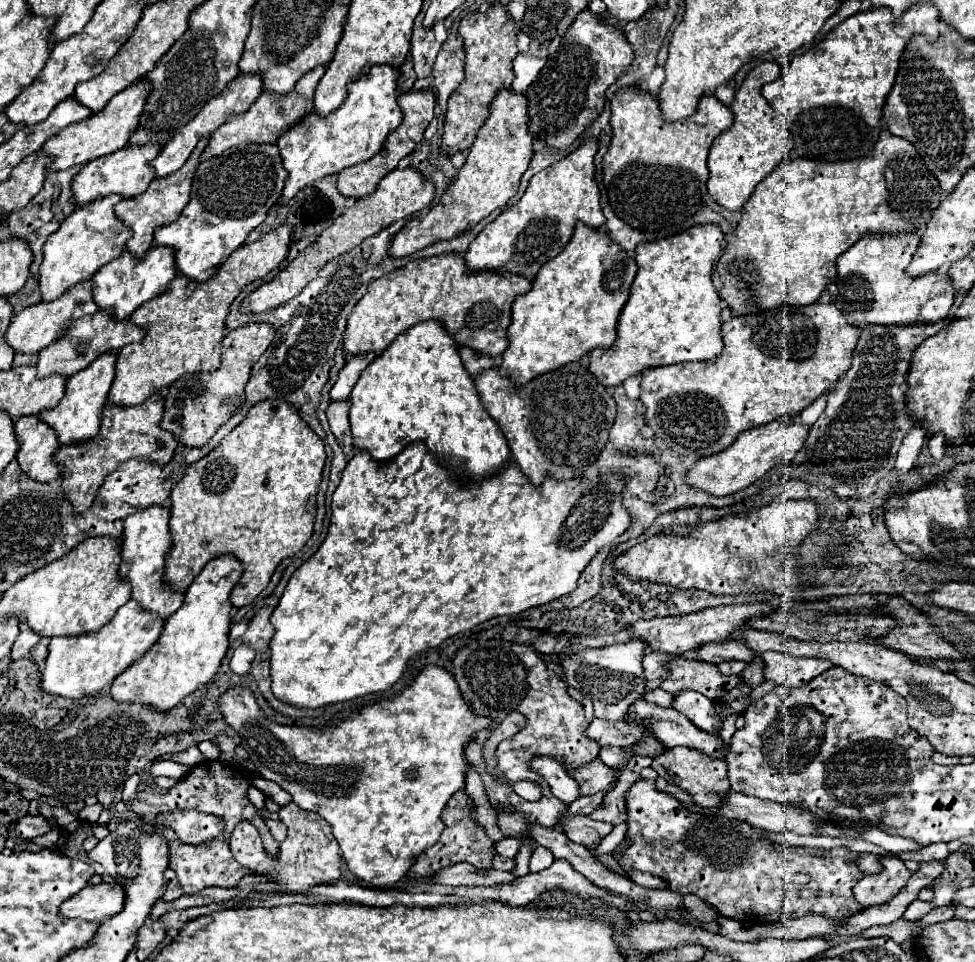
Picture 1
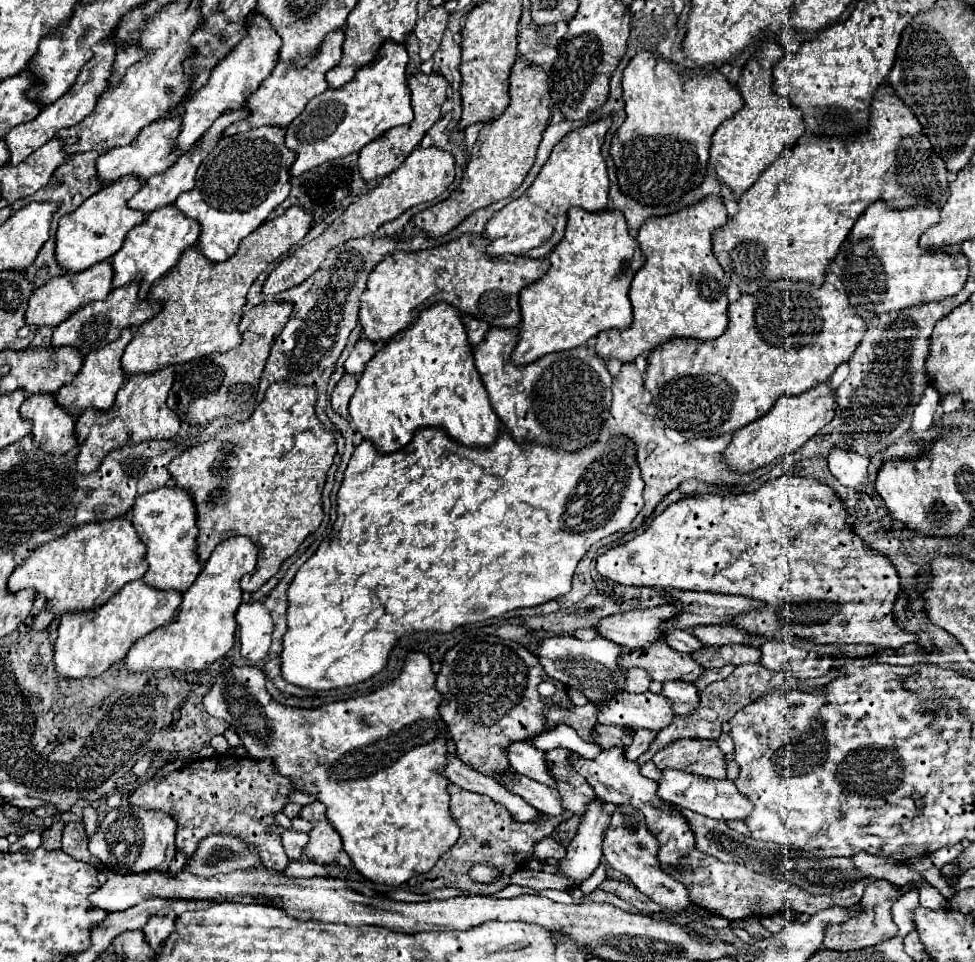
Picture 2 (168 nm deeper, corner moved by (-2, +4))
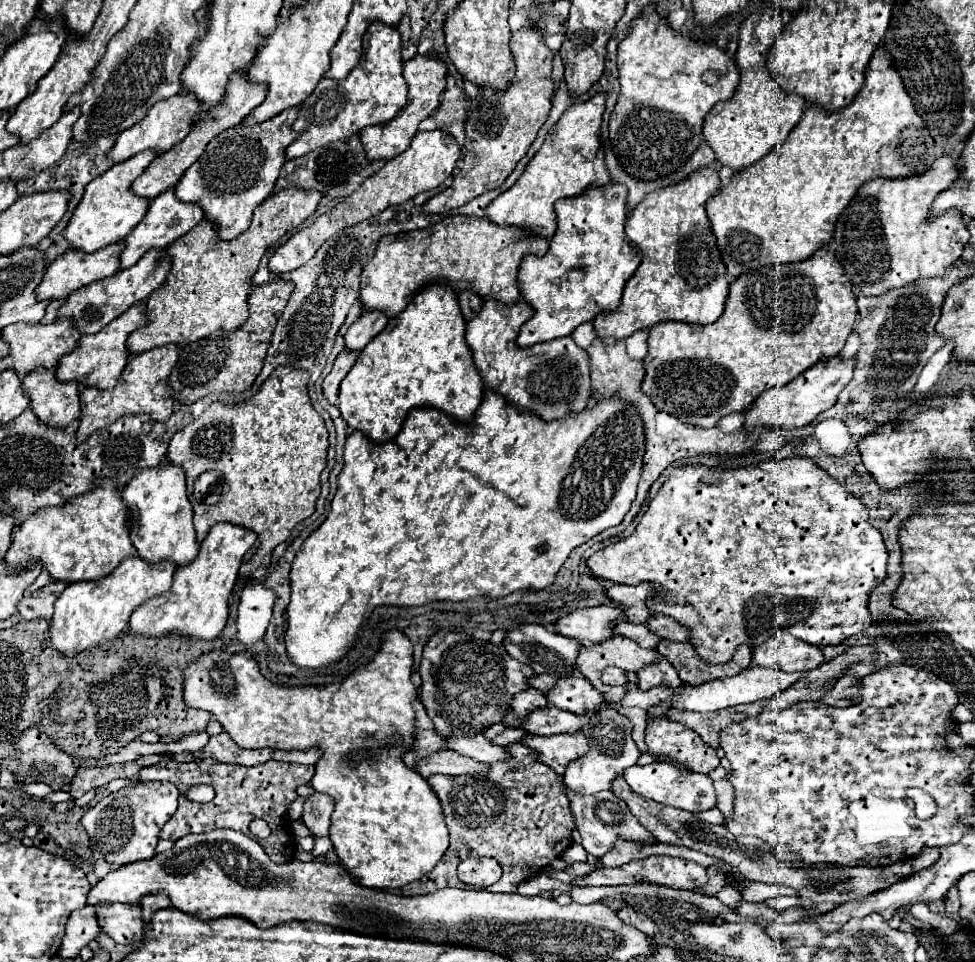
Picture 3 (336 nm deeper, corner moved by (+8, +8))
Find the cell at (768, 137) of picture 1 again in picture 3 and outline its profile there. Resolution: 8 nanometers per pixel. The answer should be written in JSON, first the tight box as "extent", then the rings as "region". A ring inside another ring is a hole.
{"extent":[704,4,804,174],"region":[[[763,4],[740,24],[740,42],[734,56],[740,72],[740,84],[734,96],[726,102],[718,102],[704,120],[704,140],[714,150],[716,160],[722,166],[728,166],[734,174],[756,164],[772,148],[786,142],[790,130],[804,114],[802,96],[782,92],[770,72],[766,72],[766,52],[782,32],[780,14],[779,8]]]}

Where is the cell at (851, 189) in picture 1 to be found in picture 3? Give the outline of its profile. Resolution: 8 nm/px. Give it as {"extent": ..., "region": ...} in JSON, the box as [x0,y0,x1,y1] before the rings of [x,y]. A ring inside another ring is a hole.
{"extent":[706,48,936,276],"region":[[[878,48],[866,66],[866,80],[854,104],[842,112],[818,112],[808,108],[800,124],[790,132],[784,144],[770,150],[762,160],[732,176],[726,188],[706,204],[712,234],[716,236],[722,262],[732,276],[742,276],[754,268],[768,264],[792,264],[808,260],[818,248],[826,246],[834,234],[834,224],[858,188],[872,178],[910,178],[926,172],[936,158],[932,136],[926,132],[922,118],[914,112],[910,96],[904,92],[898,72],[890,64],[890,56]]]}

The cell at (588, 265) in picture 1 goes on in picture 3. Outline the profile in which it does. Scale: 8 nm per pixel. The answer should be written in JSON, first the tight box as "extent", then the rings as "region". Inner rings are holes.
{"extent":[516,184,640,348],"region":[[[606,184],[600,188],[592,186],[582,196],[556,202],[558,230],[546,256],[526,256],[518,272],[522,302],[534,310],[516,338],[520,348],[570,336],[576,326],[618,308],[624,284],[640,264],[636,246],[624,236],[626,194],[626,186]]]}

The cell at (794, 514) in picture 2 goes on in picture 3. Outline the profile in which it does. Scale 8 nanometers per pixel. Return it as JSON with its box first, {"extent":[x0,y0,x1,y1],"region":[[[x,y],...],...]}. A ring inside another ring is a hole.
{"extent":[586,458,886,664],"region":[[[782,458],[782,460],[770,460],[760,462],[756,466],[746,466],[738,470],[710,470],[704,466],[686,466],[686,468],[674,468],[670,472],[670,478],[664,482],[664,486],[658,490],[656,498],[648,504],[646,514],[642,516],[640,524],[636,526],[634,534],[618,540],[614,544],[608,544],[594,552],[586,566],[592,570],[596,578],[612,580],[616,584],[630,584],[638,586],[642,580],[652,582],[656,586],[654,598],[648,602],[650,610],[672,616],[680,624],[686,624],[692,630],[690,644],[696,646],[698,654],[706,662],[722,664],[728,662],[740,644],[758,646],[762,640],[768,640],[774,634],[792,634],[800,640],[806,640],[808,644],[816,646],[828,646],[828,644],[840,644],[846,638],[864,632],[872,624],[872,616],[868,612],[868,596],[870,590],[874,590],[878,584],[886,578],[886,546],[880,536],[880,532],[870,526],[868,522],[868,510],[866,506],[846,492],[844,486],[840,486],[832,476],[828,476],[820,466],[816,466],[810,458]]]}

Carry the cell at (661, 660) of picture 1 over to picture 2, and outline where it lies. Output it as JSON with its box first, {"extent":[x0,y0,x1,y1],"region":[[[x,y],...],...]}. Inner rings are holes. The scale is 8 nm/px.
{"extent":[624,668,650,692],"region":[[[642,668],[626,670],[626,686],[624,686],[624,690],[628,690],[628,692],[644,692],[644,690],[648,690],[648,686],[650,686],[650,676],[648,676],[646,670],[642,670]]]}

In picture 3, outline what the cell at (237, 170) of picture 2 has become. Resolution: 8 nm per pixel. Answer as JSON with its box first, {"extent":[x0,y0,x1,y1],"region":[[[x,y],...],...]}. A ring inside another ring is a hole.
{"extent":[174,108,298,240],"region":[[[290,108],[272,116],[264,124],[244,128],[236,126],[220,132],[174,186],[174,194],[180,202],[202,206],[204,220],[216,224],[220,240],[232,240],[248,230],[254,210],[272,194],[278,172],[286,162],[284,152],[296,140],[290,130],[296,120],[296,112],[298,108]]]}

